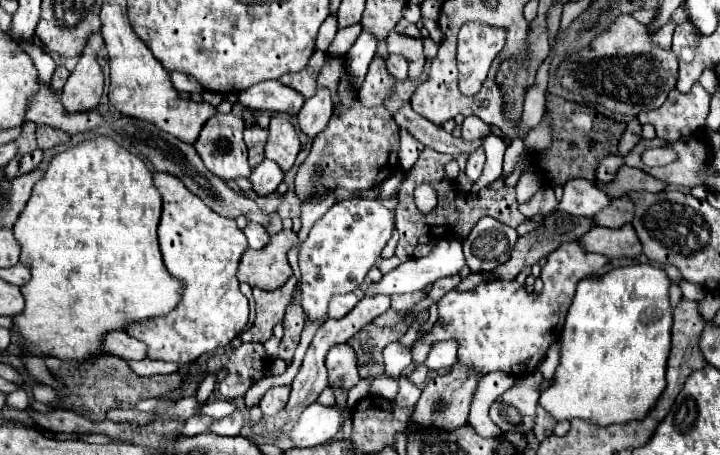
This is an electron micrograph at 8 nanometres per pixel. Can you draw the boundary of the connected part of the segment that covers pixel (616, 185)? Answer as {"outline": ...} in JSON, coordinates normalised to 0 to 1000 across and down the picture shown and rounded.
{"outline":[[[867,365],[861,369],[856,396],[844,409],[833,404],[833,413],[847,431],[847,435],[861,435],[878,418],[897,418],[897,422],[919,422],[925,413],[925,400],[897,382],[894,374],[886,374],[886,369],[875,369],[875,365]]]}

